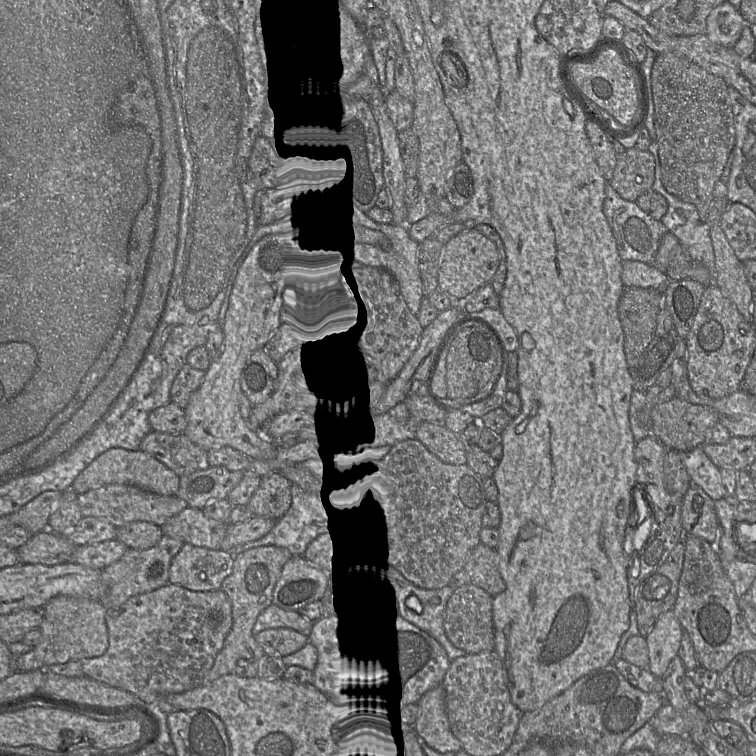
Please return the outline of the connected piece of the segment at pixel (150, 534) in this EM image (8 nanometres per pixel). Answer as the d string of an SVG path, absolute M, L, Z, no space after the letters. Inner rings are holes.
M134 521L117 528L116 539L130 549L144 550L155 546L163 534L161 528L147 521Z

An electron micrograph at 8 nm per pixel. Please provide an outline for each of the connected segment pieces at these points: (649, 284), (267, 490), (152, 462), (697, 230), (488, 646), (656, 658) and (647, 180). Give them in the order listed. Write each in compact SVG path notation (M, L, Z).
M622 261L622 282L624 287L651 288L664 293L669 281L668 276L656 268L640 261Z
M280 472L262 477L248 504L253 514L276 521L281 519L292 504L291 486L292 483Z
M111 448L95 458L75 479L70 490L82 494L111 484L132 485L150 492L174 496L180 487L180 477L148 453L138 450Z
M668 192L662 196L668 203L668 209L661 222L679 239L693 261L714 271L715 256L710 236L712 224L700 220L698 210L692 203Z
M469 583L454 589L447 602L443 622L445 634L455 647L464 650L466 654L494 651L492 599L483 589Z
M673 611L662 614L653 630L645 638L648 646L648 670L657 678L666 672L670 662L678 656L683 627Z
M632 147L617 155L613 177L608 182L617 193L629 202L652 189L656 176L656 161L648 150Z

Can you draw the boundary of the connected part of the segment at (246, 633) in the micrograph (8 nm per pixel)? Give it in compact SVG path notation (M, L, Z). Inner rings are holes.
M261 546L246 550L234 557L232 573L224 579L221 586L221 590L227 594L232 604L233 625L212 668L205 674L202 685L221 676L235 673L238 661L241 659L256 663L265 655L264 650L255 641L252 630L259 614L272 604L273 590L282 568L292 556L286 548Z

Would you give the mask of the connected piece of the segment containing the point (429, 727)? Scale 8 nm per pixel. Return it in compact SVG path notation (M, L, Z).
M439 685L427 692L419 705L421 718L416 725L418 737L439 753L462 750L461 742L453 735L449 725L443 686Z

